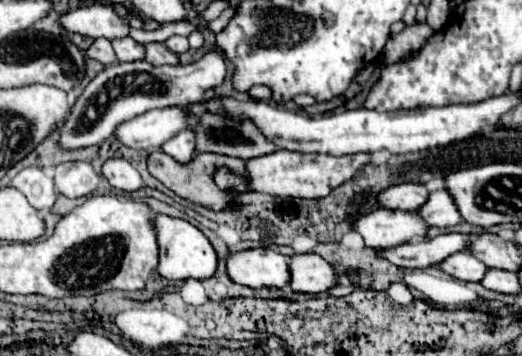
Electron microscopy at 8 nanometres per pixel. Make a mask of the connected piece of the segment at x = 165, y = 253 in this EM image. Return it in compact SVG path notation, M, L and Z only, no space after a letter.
M164 214L154 216L154 230L158 234L158 248L160 248L160 262L158 274L166 280L188 280L188 278L210 278L216 270L216 252L206 240L206 236L194 228L190 222L180 218L170 218Z

